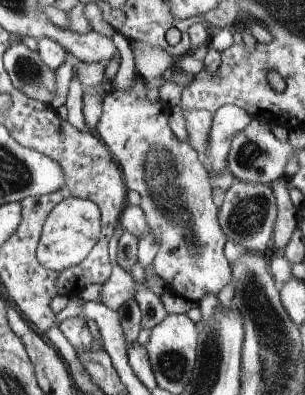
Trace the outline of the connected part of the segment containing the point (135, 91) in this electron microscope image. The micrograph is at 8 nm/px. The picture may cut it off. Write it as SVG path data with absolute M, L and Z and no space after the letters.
M141 76L138 77L140 80L136 80L136 83L132 87L126 89L112 89L104 97L103 103L103 114L96 127L97 135L103 140L103 142L111 148L111 152L115 156L115 159L119 162L120 167L122 167L124 178L126 179L127 186L132 191L137 191L140 193L142 200L141 208L145 211L147 220L149 221L150 229L152 233L156 234L161 241L161 248L158 255L153 261L153 270L158 274L167 284L171 283L173 290L176 294L185 297L193 302L202 301L202 297L206 297L208 293L219 294L226 285L233 281L233 271L231 269L231 263L225 254L225 247L227 245L227 235L223 232L223 227L220 223L219 218L219 206L215 202L215 195L213 194L213 187L211 182L211 174L207 170L207 167L200 161L199 153L196 152L190 144L184 143L174 135L174 131L170 129L170 110L162 100L158 99L155 103L148 101L146 97L146 92L150 87L144 81Z

